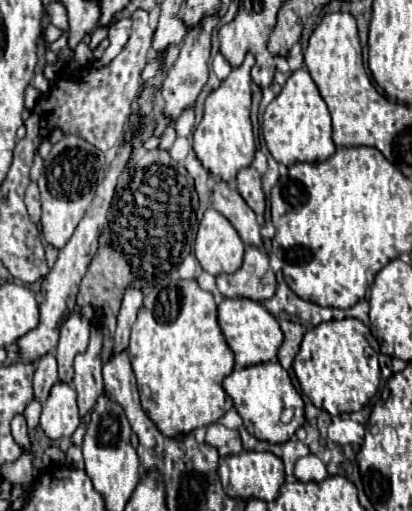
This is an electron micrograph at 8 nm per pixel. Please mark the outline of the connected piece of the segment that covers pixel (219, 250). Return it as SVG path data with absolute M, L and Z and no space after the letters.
M208 208L198 226L194 254L206 272L218 276L222 272L234 272L242 264L244 242L220 212Z

